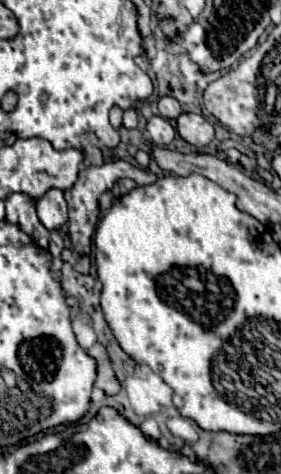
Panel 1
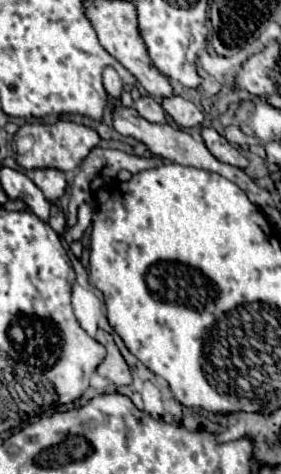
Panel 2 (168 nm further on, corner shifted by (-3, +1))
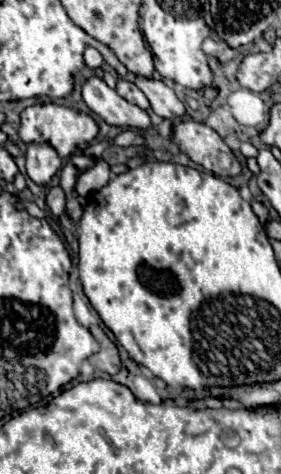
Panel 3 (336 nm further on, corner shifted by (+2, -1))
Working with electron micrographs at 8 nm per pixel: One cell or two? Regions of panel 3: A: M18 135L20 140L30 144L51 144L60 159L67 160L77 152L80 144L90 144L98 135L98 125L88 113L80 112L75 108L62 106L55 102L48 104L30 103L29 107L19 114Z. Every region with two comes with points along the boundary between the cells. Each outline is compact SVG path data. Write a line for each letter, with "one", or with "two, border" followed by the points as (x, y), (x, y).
A: one

